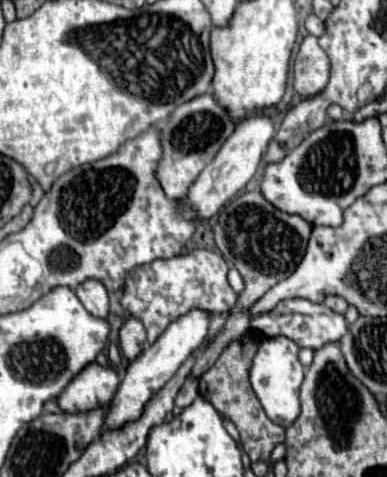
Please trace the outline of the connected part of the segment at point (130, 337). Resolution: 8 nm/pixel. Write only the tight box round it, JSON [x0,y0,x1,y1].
[119,318,145,360]

